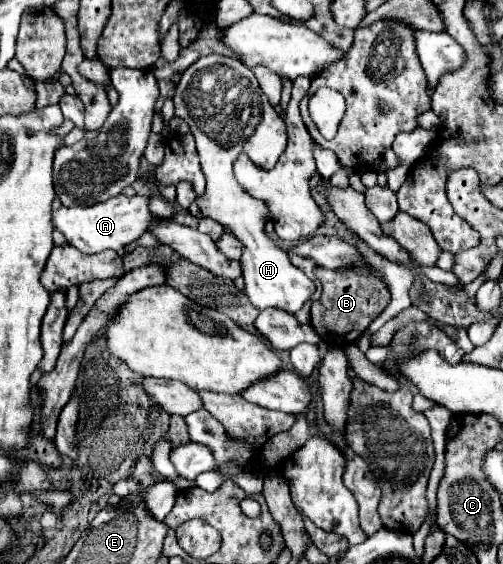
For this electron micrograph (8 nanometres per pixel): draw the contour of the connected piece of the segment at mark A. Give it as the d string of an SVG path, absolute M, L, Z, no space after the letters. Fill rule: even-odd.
M114 196L106 202L94 204L94 206L60 206L58 210L54 210L52 214L52 224L56 230L60 230L68 244L72 244L74 248L78 248L84 254L96 254L102 250L122 250L128 242L134 242L136 238L140 238L150 220L154 220L156 216L148 210L148 198L144 196Z

